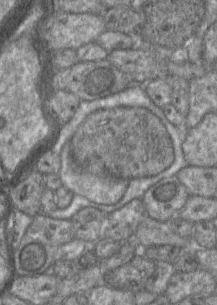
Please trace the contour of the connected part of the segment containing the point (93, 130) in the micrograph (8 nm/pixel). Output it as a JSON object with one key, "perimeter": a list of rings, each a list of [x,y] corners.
{"perimeter":[[[119,106],[88,114],[70,139],[74,161],[84,170],[105,170],[130,180],[156,175],[174,160],[171,138],[161,120],[143,107]]]}

